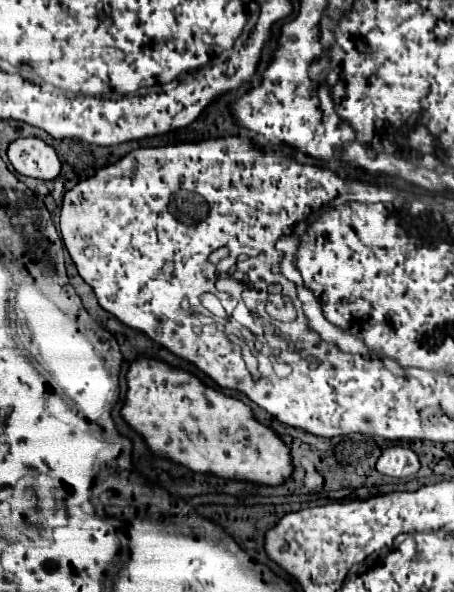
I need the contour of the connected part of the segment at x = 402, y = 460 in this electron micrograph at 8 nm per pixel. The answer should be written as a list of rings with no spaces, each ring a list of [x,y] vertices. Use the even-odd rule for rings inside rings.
[[[388,447],[376,461],[376,469],[388,477],[412,477],[420,469],[420,461],[414,451],[406,447]]]

